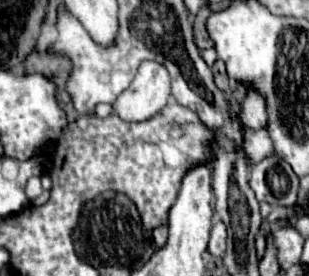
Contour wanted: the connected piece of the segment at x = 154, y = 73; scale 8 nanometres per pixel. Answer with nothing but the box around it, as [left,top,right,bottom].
[114,62,170,122]

